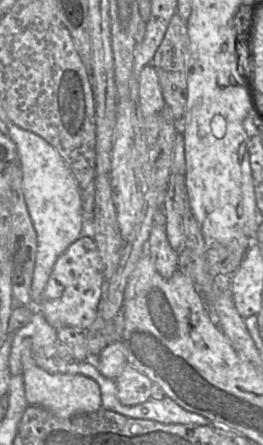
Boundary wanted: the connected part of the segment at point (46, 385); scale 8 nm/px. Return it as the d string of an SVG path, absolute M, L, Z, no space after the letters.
M28 347L22 351L21 363L25 398L29 405L41 406L61 419L101 409L100 388L93 379L83 375L50 374L36 365Z

